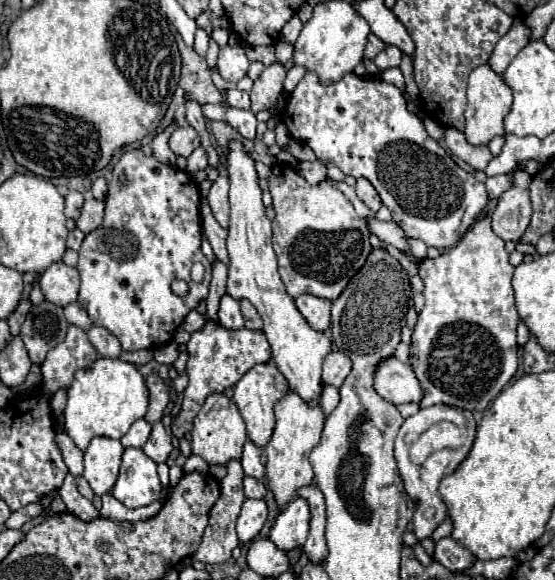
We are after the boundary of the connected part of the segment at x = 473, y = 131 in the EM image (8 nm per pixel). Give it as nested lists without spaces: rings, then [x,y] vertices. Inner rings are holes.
[[[487,64],[475,68],[469,76],[469,86],[467,86],[467,110],[465,110],[465,138],[473,146],[489,146],[491,138],[495,136],[505,136],[503,130],[503,118],[511,110],[511,90],[503,82],[503,76],[495,74]]]

